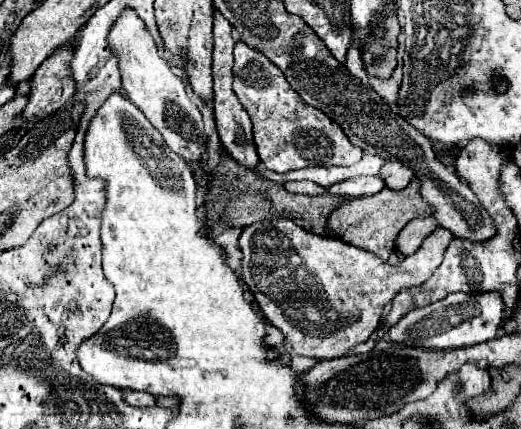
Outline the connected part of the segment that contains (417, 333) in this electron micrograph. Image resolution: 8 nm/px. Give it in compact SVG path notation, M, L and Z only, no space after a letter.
M455 292L447 298L433 302L425 308L415 308L407 312L397 324L389 328L389 338L397 344L413 344L415 348L463 348L479 342L487 342L497 336L503 324L503 300L499 294L463 294Z

